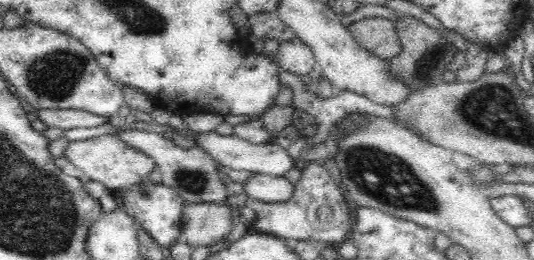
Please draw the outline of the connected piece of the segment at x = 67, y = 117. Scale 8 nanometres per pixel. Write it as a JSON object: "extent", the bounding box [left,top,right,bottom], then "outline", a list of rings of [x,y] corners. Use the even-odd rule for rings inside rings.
{"extent":[32,109,109,130],"outline":[[[36,109],[32,118],[37,118],[46,127],[57,127],[62,130],[84,127],[98,127],[107,123],[109,117],[100,117],[94,113],[79,109]]]}

